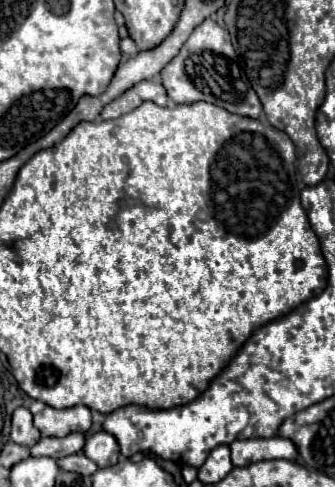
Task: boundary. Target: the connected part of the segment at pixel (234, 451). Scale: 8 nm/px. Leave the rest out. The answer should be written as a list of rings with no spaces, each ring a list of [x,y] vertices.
[[[279,435],[271,439],[243,439],[243,441],[231,443],[231,459],[235,467],[245,467],[257,461],[267,461],[267,459],[293,461],[297,455],[299,453],[295,443]]]

